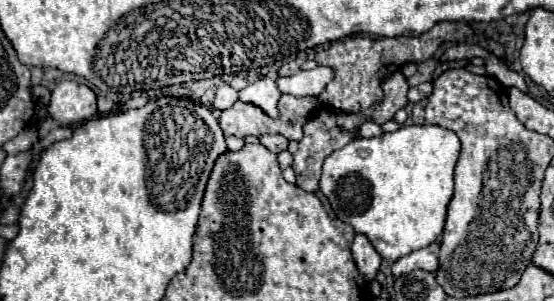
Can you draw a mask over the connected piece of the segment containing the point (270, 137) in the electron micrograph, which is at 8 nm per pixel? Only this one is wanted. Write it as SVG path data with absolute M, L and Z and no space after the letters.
M264 134L258 140L260 140L262 146L266 146L274 154L278 154L278 152L282 152L282 150L288 148L288 140L282 134Z

